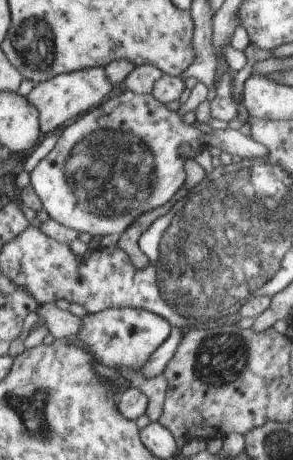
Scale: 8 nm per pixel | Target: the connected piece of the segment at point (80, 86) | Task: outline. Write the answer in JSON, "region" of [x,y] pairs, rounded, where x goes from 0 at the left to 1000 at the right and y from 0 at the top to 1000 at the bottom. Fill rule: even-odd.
{"region":[[[358,146],[297,148],[263,157],[215,159],[157,174],[150,180],[126,180],[106,200],[89,207],[99,220],[140,243],[140,287],[160,293],[181,291],[201,274],[215,274],[229,261],[249,261],[256,252],[297,243],[304,235],[338,233],[338,222],[379,200],[382,174],[369,165]]]}

